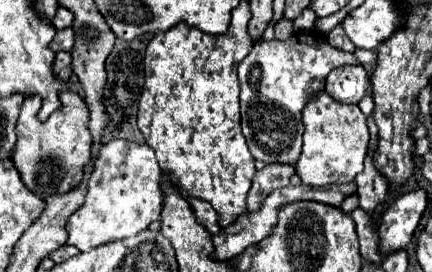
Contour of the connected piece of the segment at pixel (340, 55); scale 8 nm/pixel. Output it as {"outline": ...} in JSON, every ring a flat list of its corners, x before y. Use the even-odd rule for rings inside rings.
{"outline":[[293,34,287,42,261,40,239,64,241,82,241,128,249,152,263,164,295,166,301,154,303,106,325,90,325,78,333,68,359,64,359,60,343,50,333,48,323,34]]}

